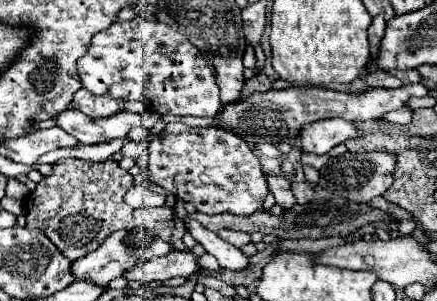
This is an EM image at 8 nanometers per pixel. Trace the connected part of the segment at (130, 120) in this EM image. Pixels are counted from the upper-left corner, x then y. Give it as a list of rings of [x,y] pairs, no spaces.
[[[66,109],[56,115],[56,125],[64,129],[68,135],[72,135],[78,143],[92,145],[126,137],[130,129],[140,125],[140,115],[120,111],[110,117],[90,119],[78,109]]]

